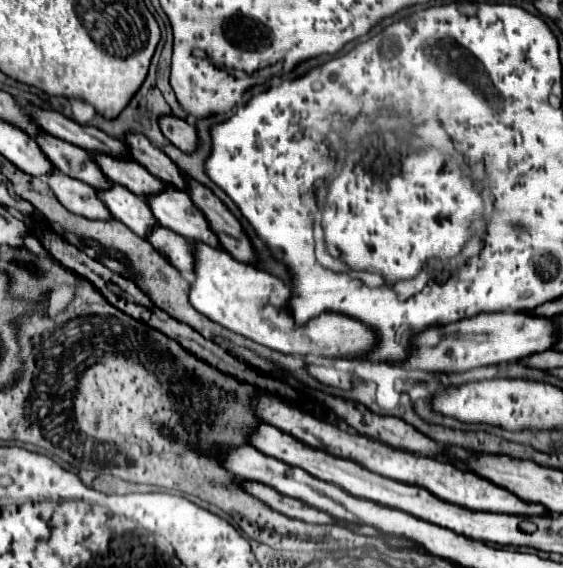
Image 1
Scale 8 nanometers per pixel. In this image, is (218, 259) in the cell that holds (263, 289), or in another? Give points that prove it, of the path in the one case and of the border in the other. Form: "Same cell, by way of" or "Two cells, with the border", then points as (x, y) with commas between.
Same cell, by way of (240, 282)

